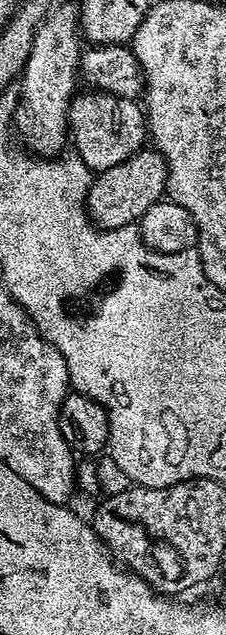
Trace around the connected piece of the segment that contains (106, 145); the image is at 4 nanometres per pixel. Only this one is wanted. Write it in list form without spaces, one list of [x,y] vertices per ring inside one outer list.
[[[97,91],[79,92],[70,102],[72,149],[95,174],[124,163],[144,148],[148,141],[148,126],[143,106],[133,97],[117,97]]]

